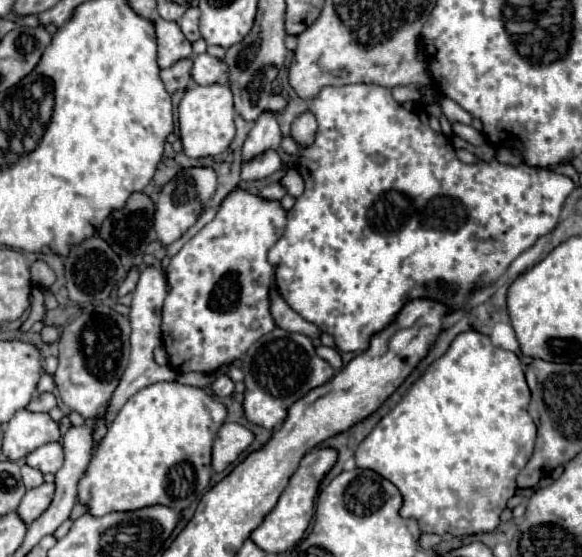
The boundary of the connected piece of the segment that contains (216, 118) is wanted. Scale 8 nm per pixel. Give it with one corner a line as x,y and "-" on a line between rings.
210,84
210,86
192,86
184,92
178,106
180,120
180,140
184,154
190,158
204,158
222,154
236,136
234,126
234,102
228,84

